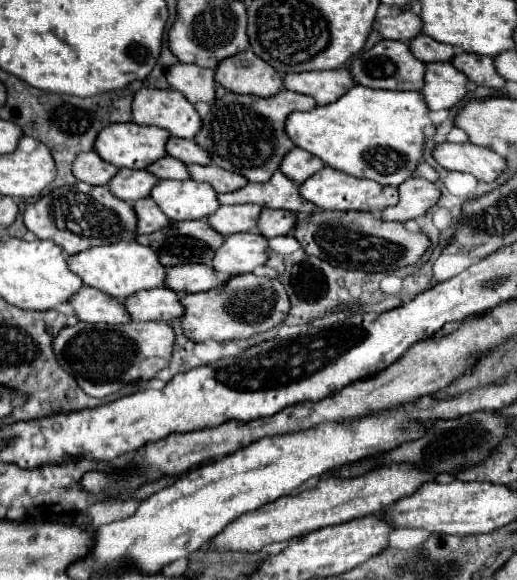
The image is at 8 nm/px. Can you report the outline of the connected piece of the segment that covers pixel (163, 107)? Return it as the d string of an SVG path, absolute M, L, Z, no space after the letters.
M139 89L133 99L133 121L167 129L183 139L195 139L195 133L201 131L201 117L195 105L175 89Z

